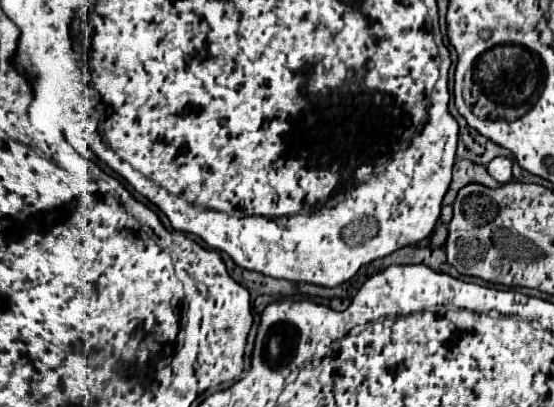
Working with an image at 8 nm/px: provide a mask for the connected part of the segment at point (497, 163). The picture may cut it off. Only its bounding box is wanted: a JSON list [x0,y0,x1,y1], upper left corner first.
[486,157,512,183]

